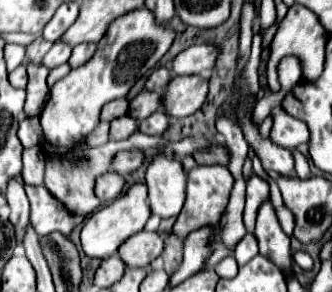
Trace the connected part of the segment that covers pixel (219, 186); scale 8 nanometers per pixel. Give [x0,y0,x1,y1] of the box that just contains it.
[174,165,234,239]

